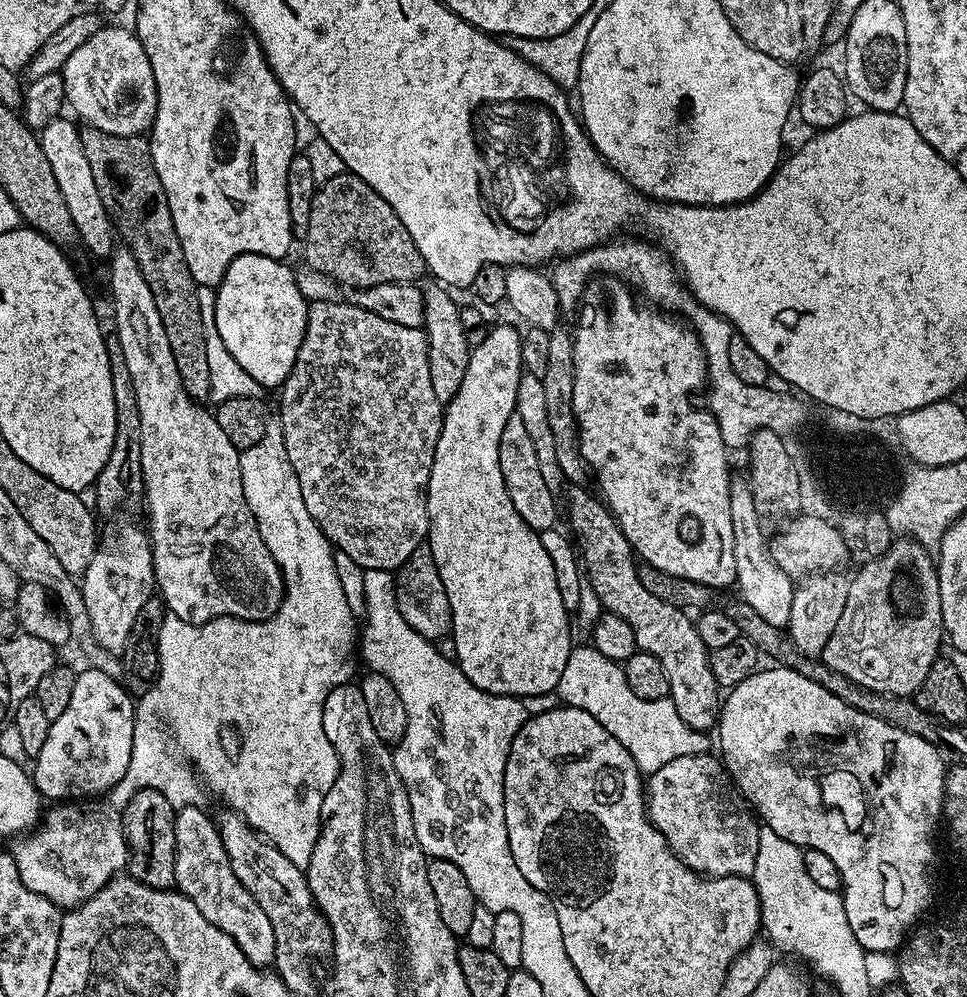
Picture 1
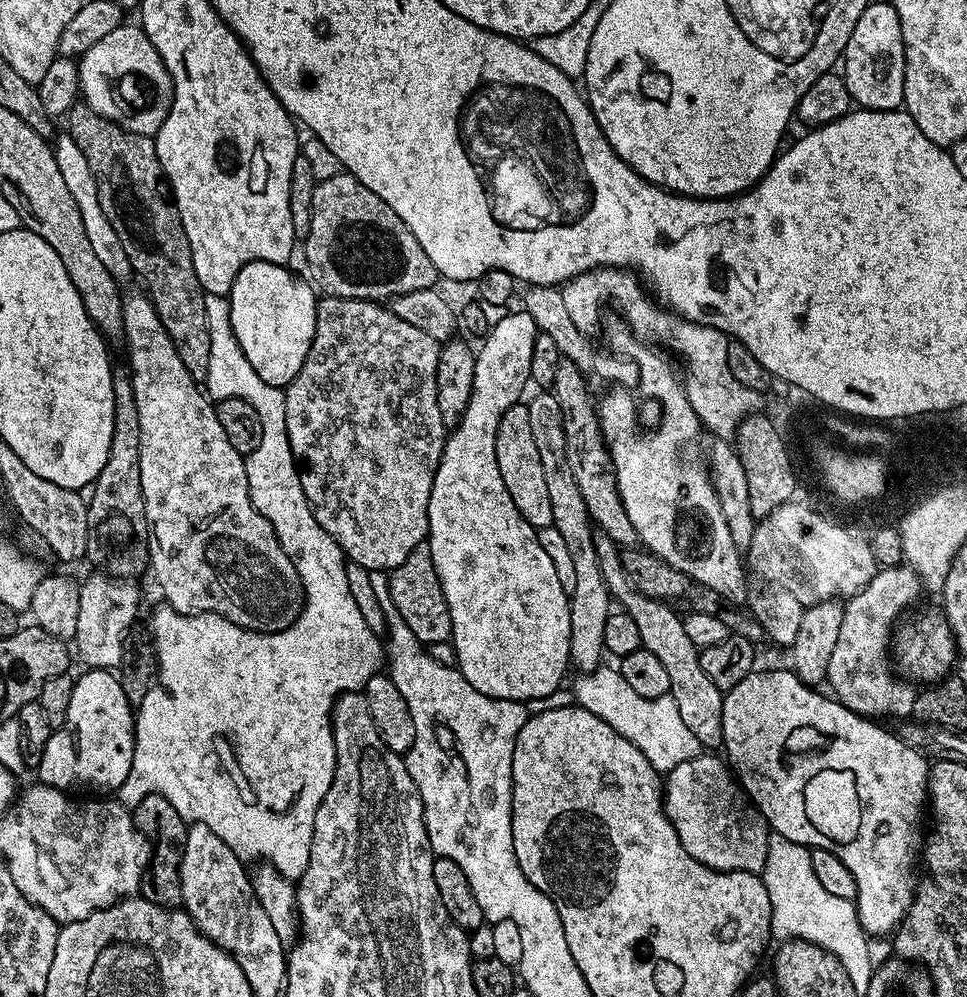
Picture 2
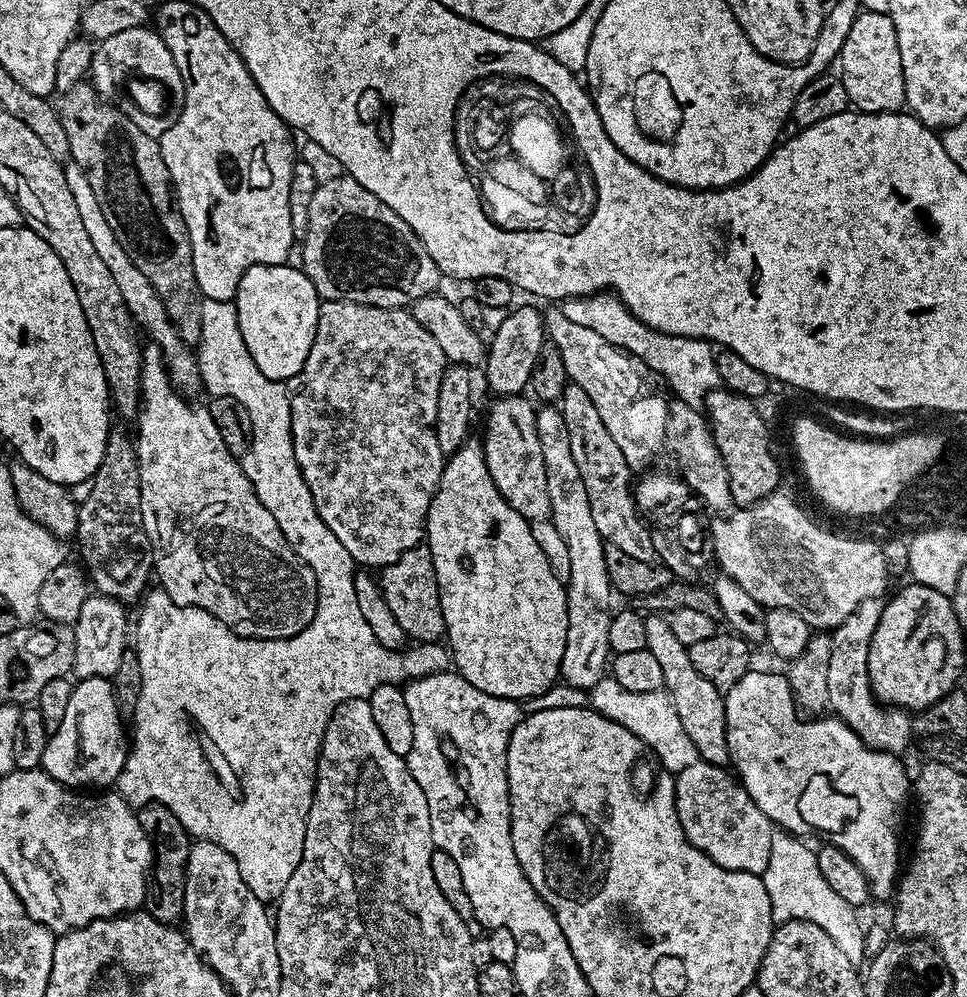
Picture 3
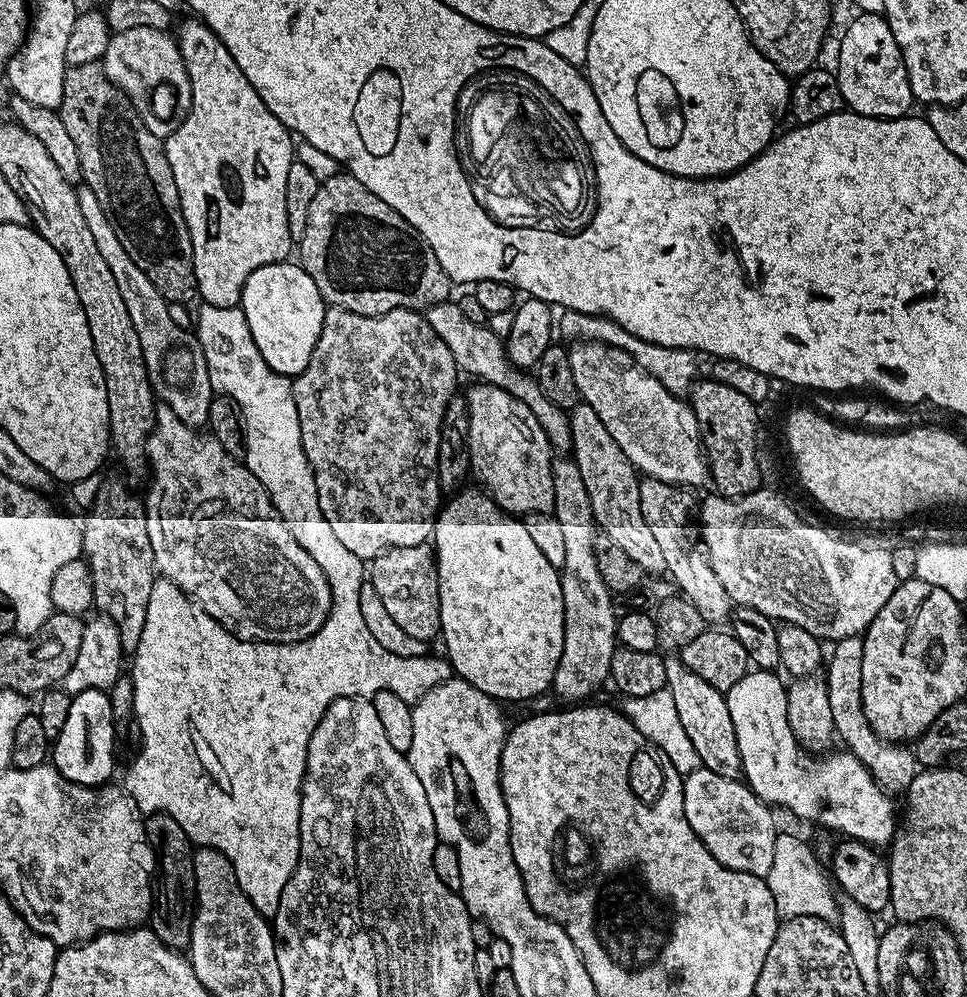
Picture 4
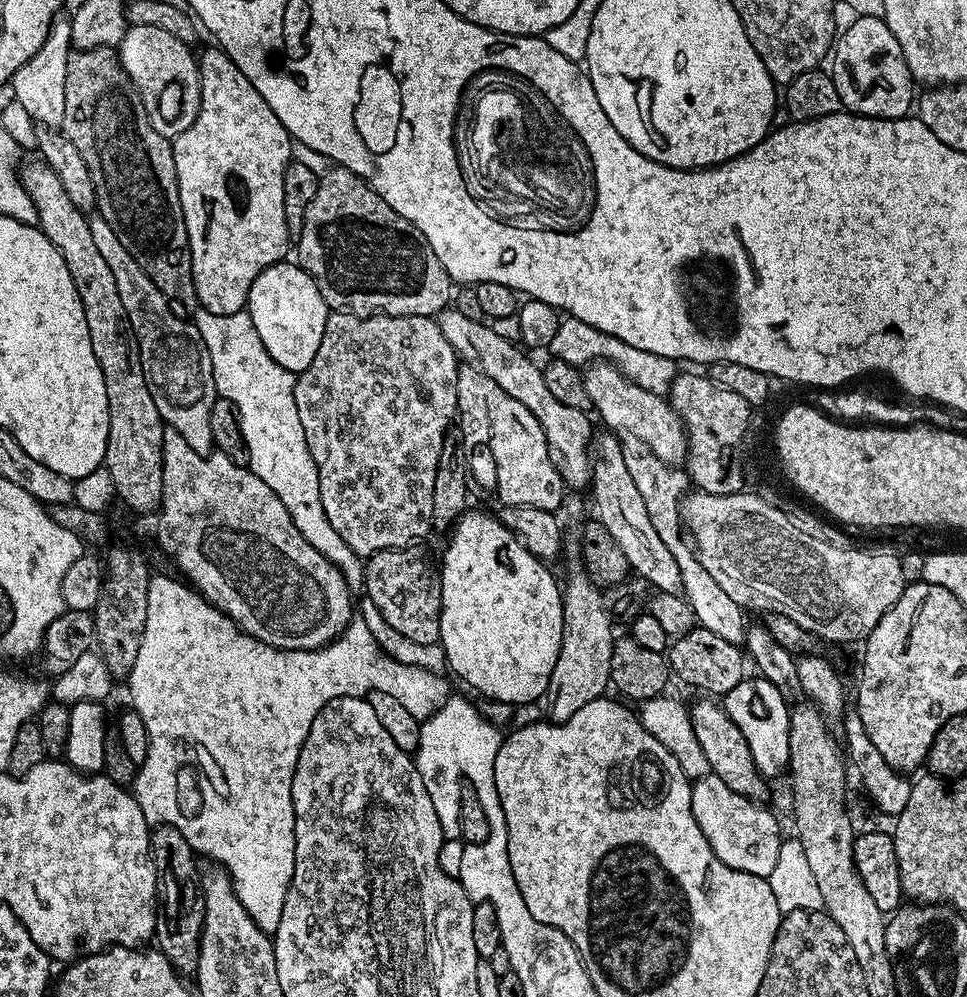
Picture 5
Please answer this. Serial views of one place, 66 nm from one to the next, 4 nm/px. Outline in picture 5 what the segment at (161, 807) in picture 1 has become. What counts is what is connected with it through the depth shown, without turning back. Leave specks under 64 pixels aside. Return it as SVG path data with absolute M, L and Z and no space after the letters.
M158 824L151 829L152 860L156 863L156 935L155 947L168 959L170 966L181 976L188 978L195 973L200 953L202 922L204 921L204 891L200 889L200 864L198 853L192 849L190 842L174 826Z

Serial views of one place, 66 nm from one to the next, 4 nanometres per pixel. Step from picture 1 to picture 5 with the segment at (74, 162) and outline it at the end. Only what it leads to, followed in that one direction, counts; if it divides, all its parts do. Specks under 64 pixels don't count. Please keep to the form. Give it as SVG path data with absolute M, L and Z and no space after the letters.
M99 214L93 215L89 219L90 234L94 238L98 250L102 253L102 259L110 266L110 271L114 273L114 282L118 282L118 294L122 297L122 306L126 306L126 314L130 318L130 326L136 331L136 341L140 347L140 357L142 358L142 374L146 378L146 386L150 386L150 398L154 398L154 406L158 406L158 414L164 419L165 425L171 431L182 434L194 450L202 453L213 451L214 445L210 434L210 410L217 400L216 387L214 386L214 366L210 362L210 350L206 350L206 342L202 334L196 328L191 319L183 320L179 316L181 313L165 298L150 282L148 275L134 262L134 254L122 246L118 234L110 230L110 222L102 218Z

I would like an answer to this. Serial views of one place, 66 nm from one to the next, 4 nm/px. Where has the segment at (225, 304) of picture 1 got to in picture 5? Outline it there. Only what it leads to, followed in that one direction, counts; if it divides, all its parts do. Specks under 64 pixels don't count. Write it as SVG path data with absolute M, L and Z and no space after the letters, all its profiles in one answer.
M288 263L271 264L262 270L262 274L258 274L258 278L254 278L246 310L270 358L274 358L278 366L299 374L310 366L310 362L314 362L314 354L318 354L330 309L322 298L322 290L318 290L308 271L301 268L299 263Z

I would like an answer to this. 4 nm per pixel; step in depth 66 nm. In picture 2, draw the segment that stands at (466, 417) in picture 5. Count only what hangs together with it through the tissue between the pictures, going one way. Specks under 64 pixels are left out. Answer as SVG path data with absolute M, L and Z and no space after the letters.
M527 403L511 404L502 414L496 434L496 461L498 470L502 474L502 482L506 482L506 490L510 494L510 498L514 498L514 506L518 506L518 514L522 514L522 518L526 518L526 522L530 522L532 528L537 530L551 528L552 520L548 516L548 512L552 509L550 494L546 494L546 474L542 474L542 458L538 458L538 446L534 446L534 433L530 430Z

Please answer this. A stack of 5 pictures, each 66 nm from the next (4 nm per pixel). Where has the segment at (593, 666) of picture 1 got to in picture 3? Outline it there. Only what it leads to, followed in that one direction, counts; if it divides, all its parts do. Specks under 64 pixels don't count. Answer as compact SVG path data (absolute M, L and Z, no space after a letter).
M605 678L590 689L590 704L606 718L618 722L618 726L626 726L630 734L642 738L649 753L667 772L681 772L685 764L692 764L700 759L694 742L690 742L690 734L686 734L682 727L682 718L678 718L678 710L674 710L674 702L667 691L634 694L634 690L618 686L616 680Z

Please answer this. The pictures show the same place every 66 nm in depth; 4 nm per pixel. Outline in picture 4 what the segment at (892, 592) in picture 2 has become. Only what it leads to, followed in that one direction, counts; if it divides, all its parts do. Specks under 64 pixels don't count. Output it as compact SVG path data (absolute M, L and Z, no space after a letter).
M851 636L845 640L837 640L831 645L830 655L826 660L826 683L830 694L830 710L834 714L836 736L844 739L843 747L856 755L870 770L881 788L889 794L907 793L910 782L914 782L918 765L916 754L911 747L900 742L883 740L866 718L866 710L862 706L862 650L864 642L860 636Z

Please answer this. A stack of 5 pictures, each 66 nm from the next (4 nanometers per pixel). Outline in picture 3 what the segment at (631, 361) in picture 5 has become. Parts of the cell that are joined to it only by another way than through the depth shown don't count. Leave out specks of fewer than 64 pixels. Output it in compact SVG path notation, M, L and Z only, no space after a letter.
M612 294L574 296L563 301L562 307L566 318L570 318L574 326L586 326L590 330L595 330L596 333L602 334L602 338L606 338L606 342L623 348L625 352L636 357L649 373L666 381L675 399L686 402L690 407L699 409L707 401L709 394L715 388L721 387L716 352L709 341L689 336L671 336L654 330L642 323Z

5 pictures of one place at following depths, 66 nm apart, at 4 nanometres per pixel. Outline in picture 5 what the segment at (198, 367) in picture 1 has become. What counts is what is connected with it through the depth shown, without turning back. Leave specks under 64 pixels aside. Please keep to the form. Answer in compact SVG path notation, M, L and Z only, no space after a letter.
M115 47L81 48L69 55L62 131L82 154L90 178L94 178L95 211L110 222L110 230L118 234L122 246L134 254L134 262L169 302L181 309L195 309L198 301L190 242L178 194L172 140L150 126L146 106L120 64Z

